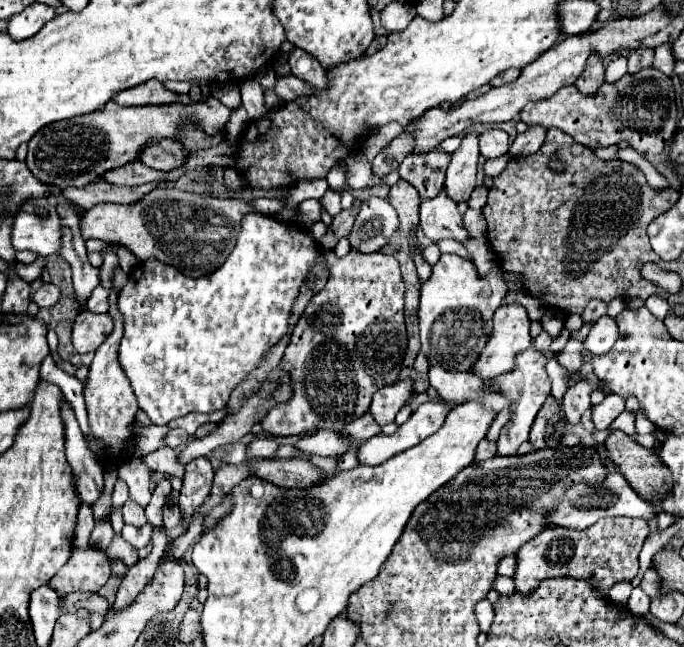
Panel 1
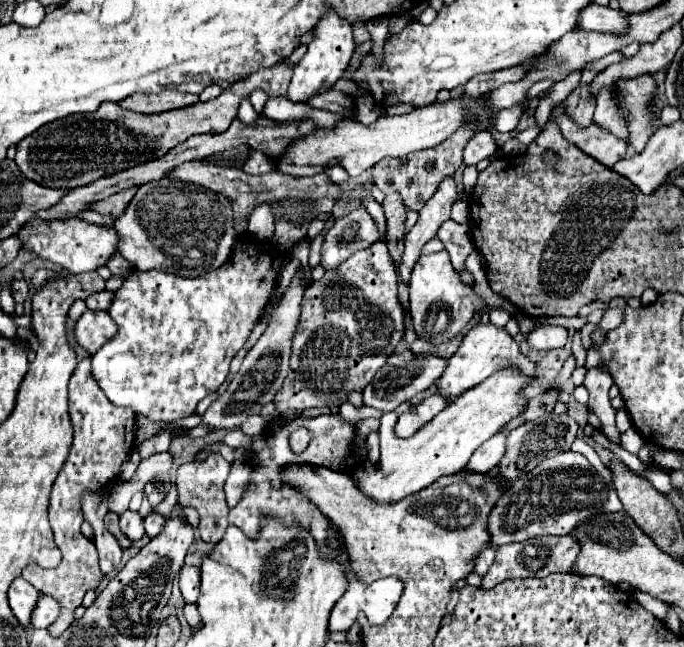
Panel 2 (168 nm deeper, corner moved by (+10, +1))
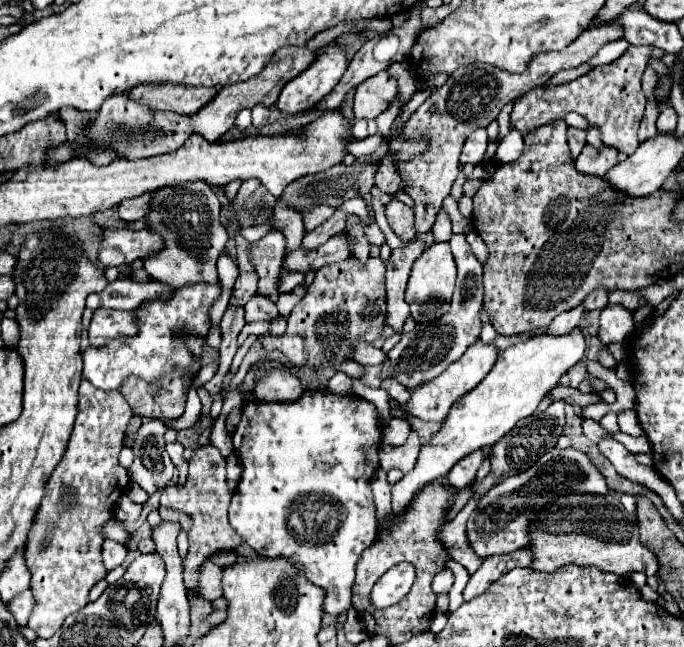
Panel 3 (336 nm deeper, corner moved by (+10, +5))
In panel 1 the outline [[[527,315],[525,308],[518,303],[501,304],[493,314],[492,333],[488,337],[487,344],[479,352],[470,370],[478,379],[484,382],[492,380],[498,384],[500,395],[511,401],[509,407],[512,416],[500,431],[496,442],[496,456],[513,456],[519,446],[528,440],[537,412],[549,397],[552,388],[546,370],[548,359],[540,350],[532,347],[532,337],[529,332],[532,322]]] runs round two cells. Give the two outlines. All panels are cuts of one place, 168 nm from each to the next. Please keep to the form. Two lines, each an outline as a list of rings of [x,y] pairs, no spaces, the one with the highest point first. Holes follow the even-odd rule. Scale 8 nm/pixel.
[[[518,303],[501,304],[498,307],[492,317],[492,333],[488,337],[487,344],[475,359],[470,370],[471,374],[485,382],[485,380],[493,380],[494,377],[514,371],[516,357],[532,346],[532,337],[529,332],[532,322],[527,315],[525,308]]]
[[[531,346],[530,349],[522,351],[522,353],[516,357],[516,367],[514,371],[493,378],[492,381],[500,386],[500,395],[504,395],[511,401],[509,407],[512,411],[510,421],[501,429],[496,442],[496,456],[513,456],[517,453],[519,446],[528,440],[530,429],[537,412],[539,412],[539,409],[541,409],[547,397],[549,397],[552,388],[552,383],[551,380],[549,380],[546,370],[547,362],[548,359],[544,354]]]

